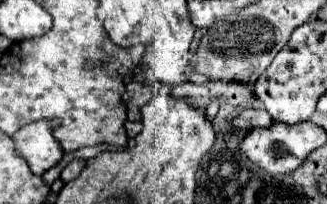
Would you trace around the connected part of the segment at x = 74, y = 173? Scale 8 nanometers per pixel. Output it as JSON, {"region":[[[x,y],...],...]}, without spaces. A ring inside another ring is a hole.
{"region":[[[72,159],[66,167],[64,167],[64,171],[62,171],[62,175],[60,175],[60,179],[62,181],[72,181],[72,179],[76,179],[80,173],[82,173],[82,169],[86,167],[86,161],[84,159]]]}

